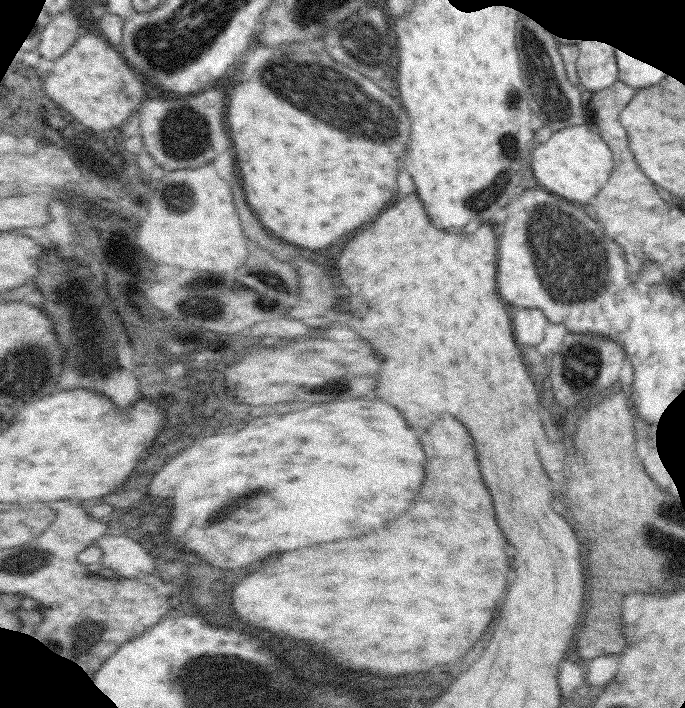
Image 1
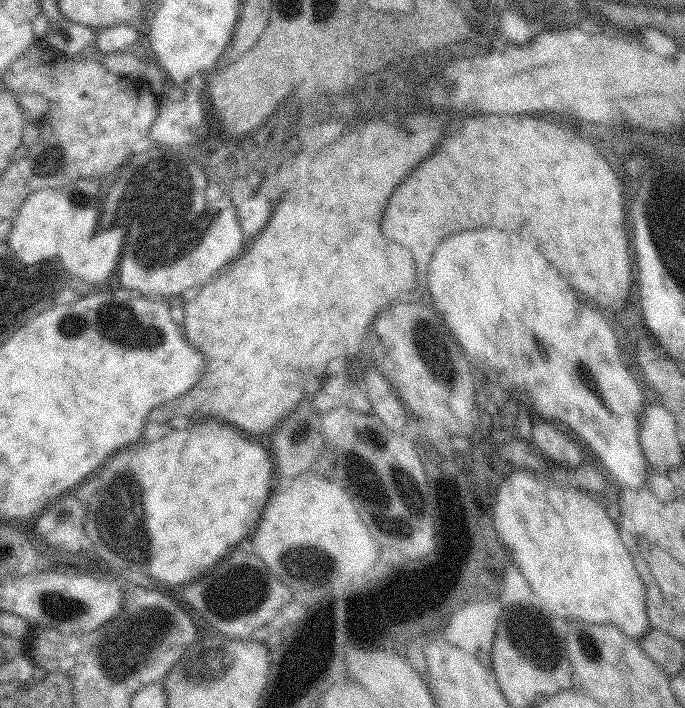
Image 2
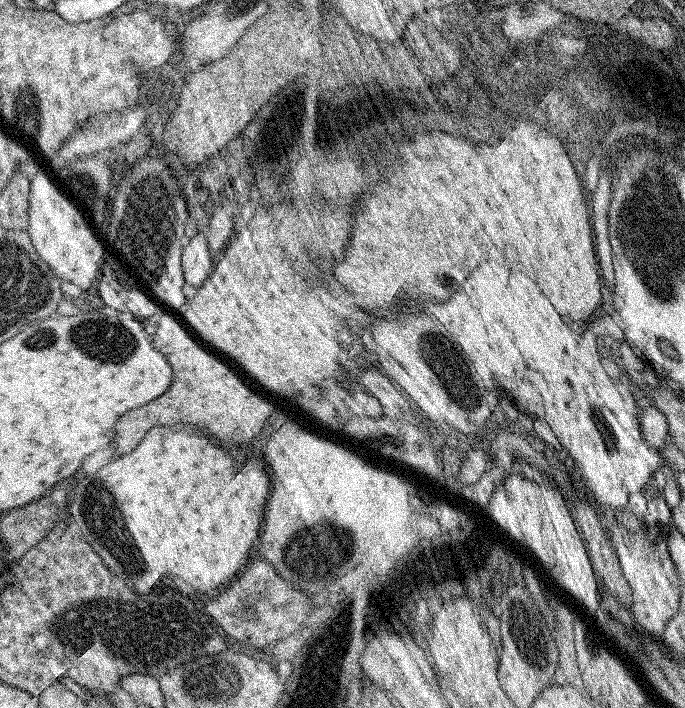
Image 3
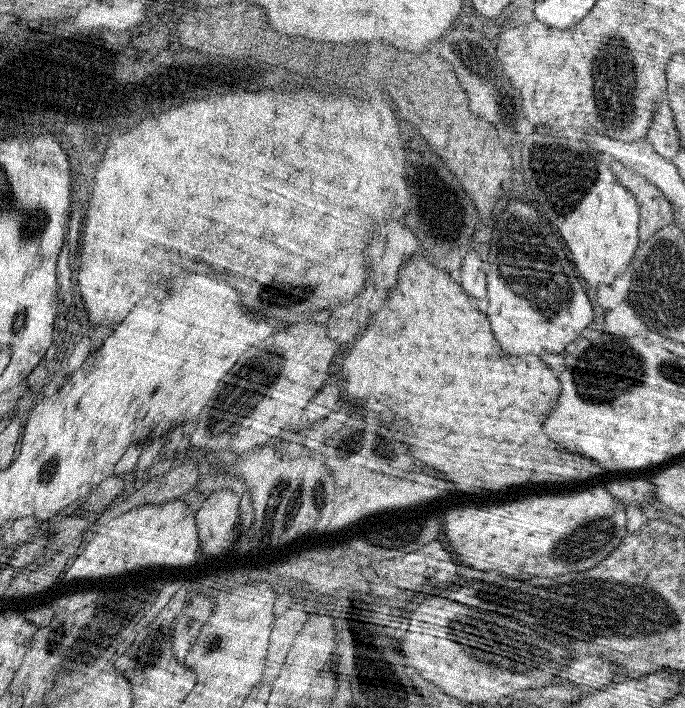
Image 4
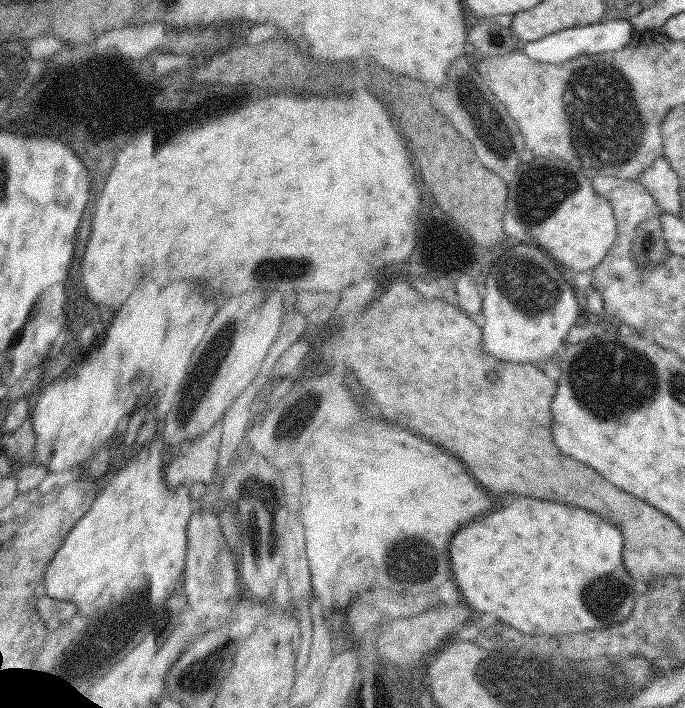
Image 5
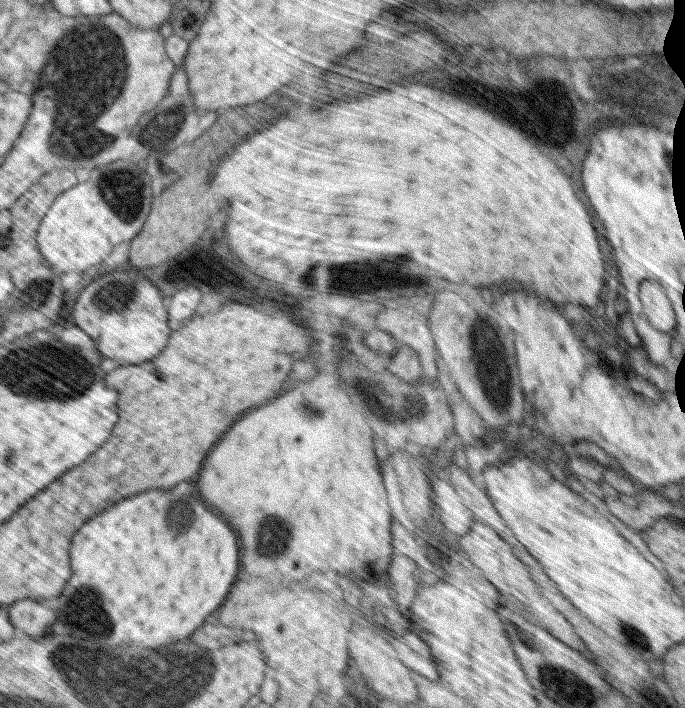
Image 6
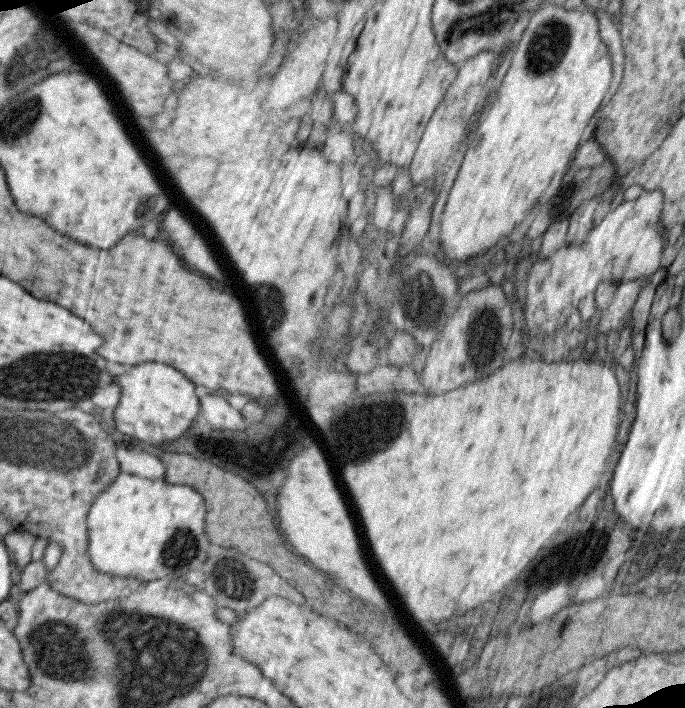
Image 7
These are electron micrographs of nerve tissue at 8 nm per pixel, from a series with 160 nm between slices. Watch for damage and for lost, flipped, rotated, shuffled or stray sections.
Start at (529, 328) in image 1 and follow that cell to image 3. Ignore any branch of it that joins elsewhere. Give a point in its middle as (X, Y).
(195, 262)

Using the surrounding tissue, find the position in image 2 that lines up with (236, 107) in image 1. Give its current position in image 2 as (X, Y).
(183, 559)

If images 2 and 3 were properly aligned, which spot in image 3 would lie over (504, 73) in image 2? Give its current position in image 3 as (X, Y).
(498, 86)

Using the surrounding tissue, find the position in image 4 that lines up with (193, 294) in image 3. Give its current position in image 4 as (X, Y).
(473, 291)

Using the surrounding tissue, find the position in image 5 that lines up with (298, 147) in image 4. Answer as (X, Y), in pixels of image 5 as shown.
(291, 144)

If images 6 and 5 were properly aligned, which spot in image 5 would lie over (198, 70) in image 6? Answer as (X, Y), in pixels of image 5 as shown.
(472, 64)

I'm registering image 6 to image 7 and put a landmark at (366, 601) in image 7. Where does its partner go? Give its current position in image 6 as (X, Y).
(265, 135)

